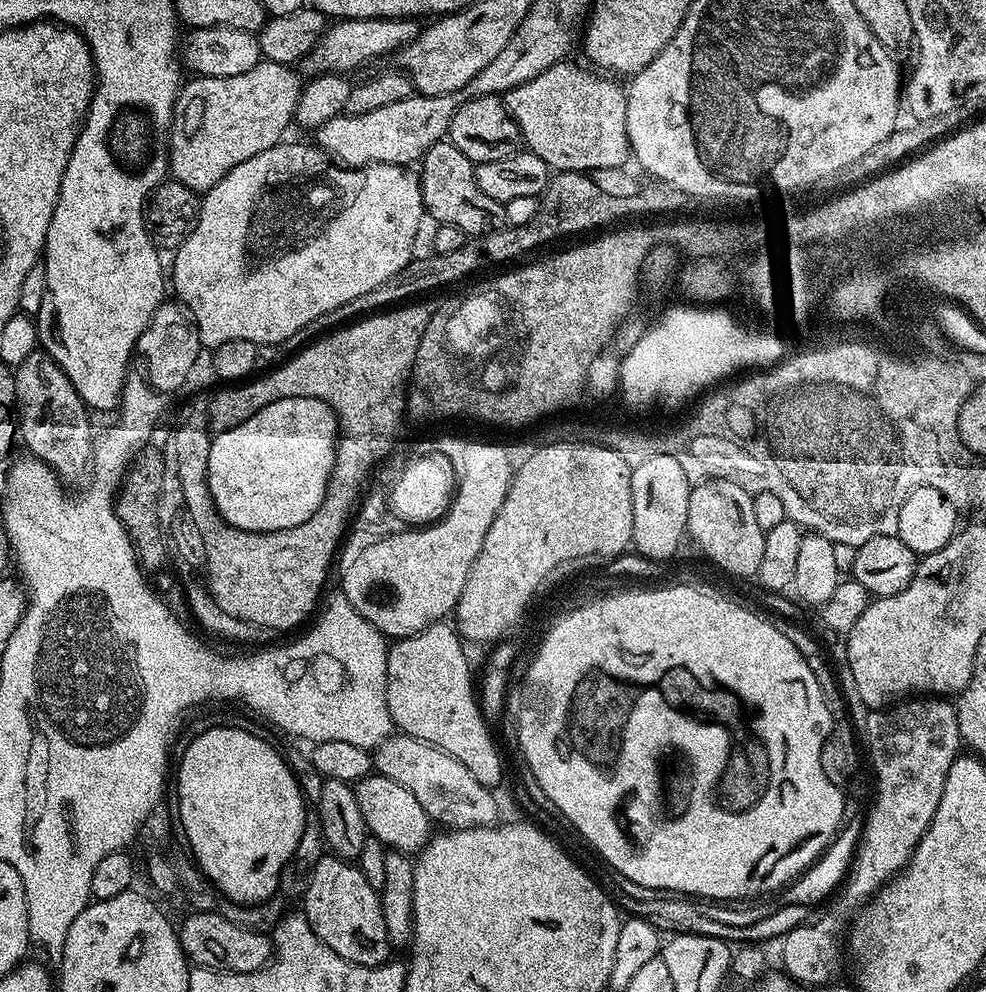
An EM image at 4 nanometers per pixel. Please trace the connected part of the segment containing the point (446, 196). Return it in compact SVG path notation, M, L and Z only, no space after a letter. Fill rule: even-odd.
M439 140L437 144L430 146L430 150L426 150L418 164L418 175L425 213L429 217L433 216L437 225L458 226L465 237L479 238L505 223L504 205L482 194L476 181L476 165L451 140Z

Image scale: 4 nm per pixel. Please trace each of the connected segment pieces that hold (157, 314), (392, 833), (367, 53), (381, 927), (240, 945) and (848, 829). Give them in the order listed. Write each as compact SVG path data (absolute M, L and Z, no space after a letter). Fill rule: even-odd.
M165 302L158 306L158 310L154 310L154 318L150 318L146 330L142 330L142 334L136 343L136 352L138 353L138 360L144 363L142 372L148 383L157 392L169 394L168 392L178 391L187 382L188 375L196 368L196 359L199 358L200 352L202 353L202 345L200 335L196 333L196 325L186 315L185 309L179 303Z
M369 774L355 781L354 787L369 833L385 847L405 854L416 854L428 843L433 831L431 828L434 828L433 821L428 819L426 810L422 810L418 798L414 798L406 786L398 786L398 782L379 774Z
M403 16L402 18L354 18L336 20L324 29L324 37L304 55L298 68L305 77L323 76L325 72L352 74L355 68L368 64L371 60L380 60L383 56L399 53L422 29L419 19Z
M331 854L322 855L307 877L302 902L304 917L310 922L314 934L318 934L318 938L322 938L322 942L326 942L326 946L330 946L334 954L362 966L389 963L391 956L388 955L394 952L394 948L388 940L383 907L380 905L380 892L372 888L370 882L366 882L362 870L355 863L341 860L340 857Z
M192 912L178 924L180 945L193 965L219 972L246 974L264 968L274 955L271 939L252 928L243 928L216 912Z
M851 816L847 817L846 823L837 831L824 855L807 872L799 873L791 884L781 888L780 891L766 892L762 896L747 896L737 900L715 900L709 896L697 896L691 901L691 911L697 912L702 918L710 918L710 922L719 922L722 926L754 926L754 922L762 922L762 918L768 918L770 914L784 910L787 904L818 903L823 896L828 896L835 890L836 883L838 883L838 888L853 863L862 831L862 820L861 817Z

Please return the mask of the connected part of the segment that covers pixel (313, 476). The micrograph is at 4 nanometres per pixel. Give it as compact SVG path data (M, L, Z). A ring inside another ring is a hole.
M282 398L271 402L241 425L217 432L208 445L208 489L221 518L247 532L277 532L302 526L322 506L336 461L336 411L318 398Z

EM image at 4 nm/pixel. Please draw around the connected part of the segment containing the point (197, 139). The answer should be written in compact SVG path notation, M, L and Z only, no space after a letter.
M261 59L254 70L246 70L246 74L230 74L226 78L197 75L181 87L176 105L172 107L172 131L168 138L168 166L170 176L175 183L186 186L198 194L208 192L234 166L242 166L246 158L254 158L254 154L262 154L262 150L270 150L275 144L285 139L284 131L293 127L296 119L296 108L300 105L302 76L295 67Z

